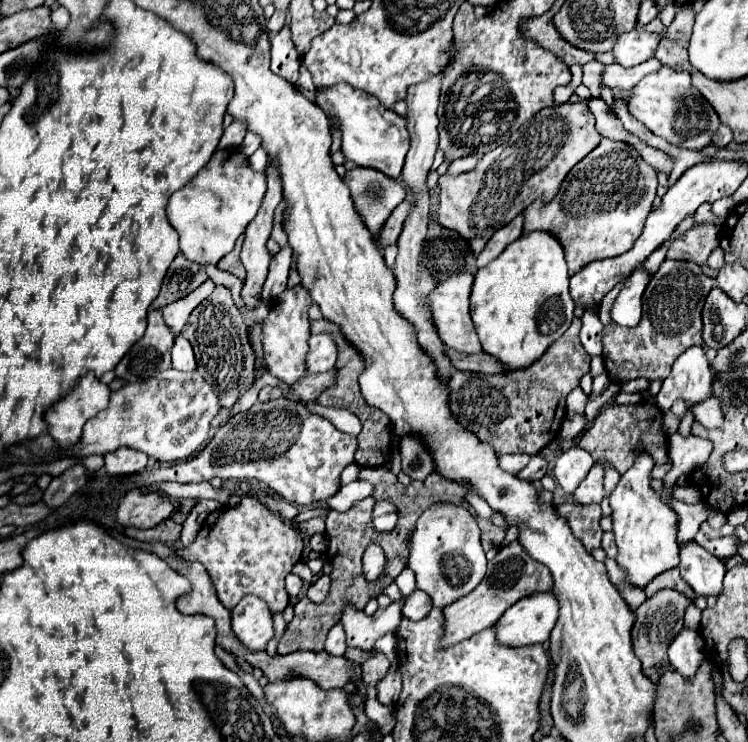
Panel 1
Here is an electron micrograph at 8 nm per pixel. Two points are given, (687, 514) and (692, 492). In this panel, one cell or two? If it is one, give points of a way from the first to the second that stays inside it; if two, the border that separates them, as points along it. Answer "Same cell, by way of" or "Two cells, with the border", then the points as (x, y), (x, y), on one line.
Two cells, with the border (670, 493), (672, 494), (672, 497), (674, 497), (674, 499), (680, 500), (682, 501), (682, 503), (698, 504), (701, 502)

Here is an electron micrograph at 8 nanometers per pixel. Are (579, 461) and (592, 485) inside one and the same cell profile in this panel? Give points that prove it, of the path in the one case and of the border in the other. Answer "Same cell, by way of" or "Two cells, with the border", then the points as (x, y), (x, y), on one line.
Two cells, with the border (571, 496), (574, 494), (574, 491), (576, 491), (578, 485), (582, 483), (582, 481), (586, 478), (586, 475), (590, 472), (590, 469), (595, 464)

